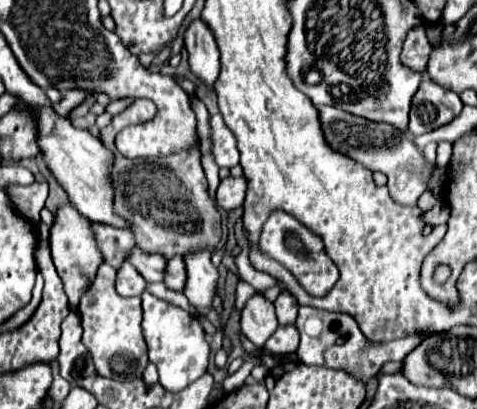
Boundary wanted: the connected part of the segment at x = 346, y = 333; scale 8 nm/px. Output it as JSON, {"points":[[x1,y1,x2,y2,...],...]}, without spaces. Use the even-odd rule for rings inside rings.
{"points":[[300,307,298,319,296,319,296,329,300,331,300,345,298,345,298,359,306,365,320,365,336,371,346,371,348,375,356,377,358,381,366,383,372,375,380,371,380,367,386,361,402,361,410,349,414,349,422,341,422,331,394,339,388,343,376,343,370,341,356,325,356,321,346,315,346,313,332,313,332,311,322,311,314,307]]}

